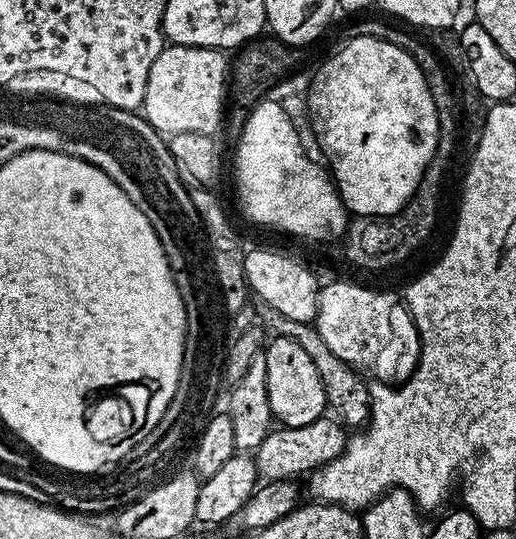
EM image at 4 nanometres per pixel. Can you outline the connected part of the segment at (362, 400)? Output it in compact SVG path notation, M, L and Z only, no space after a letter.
M252 292L248 296L249 311L257 317L256 322L262 327L264 332L274 335L276 338L293 340L301 349L305 350L313 360L313 365L317 368L318 376L321 377L322 387L325 389L328 408L336 415L336 418L348 428L359 429L366 426L371 416L371 392L368 382L354 368L341 361L325 341L321 340L321 335L316 330L314 324L293 321L292 318L285 317L273 306L268 305L262 297Z

